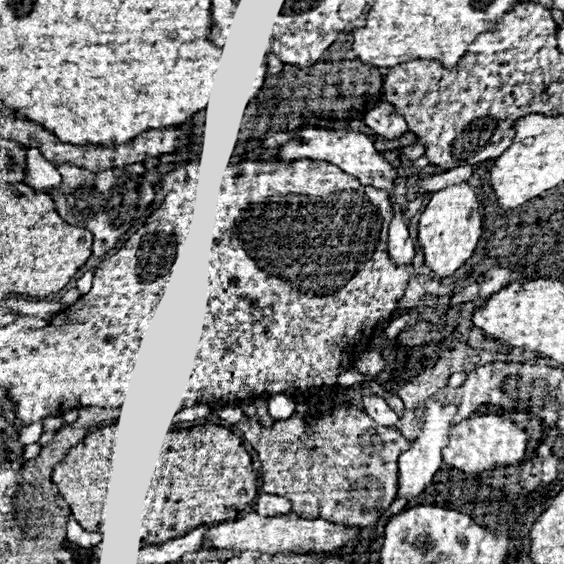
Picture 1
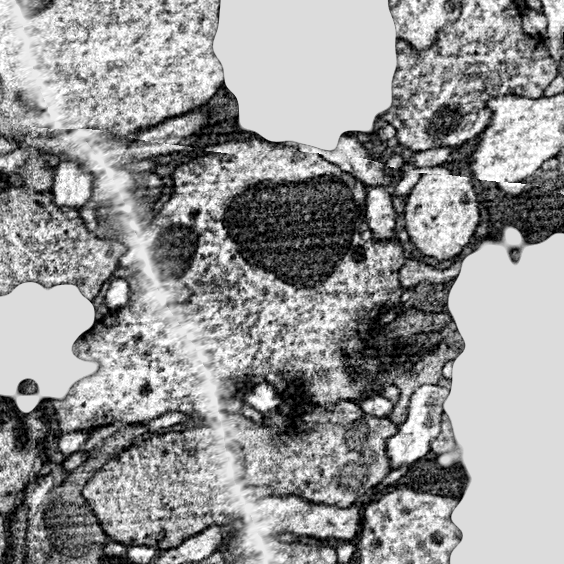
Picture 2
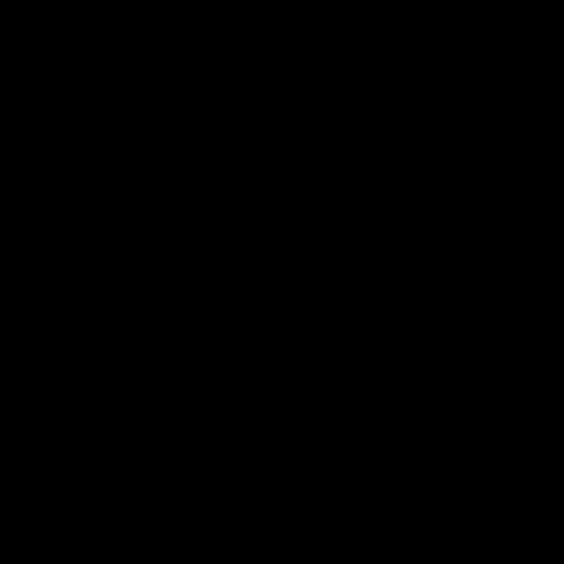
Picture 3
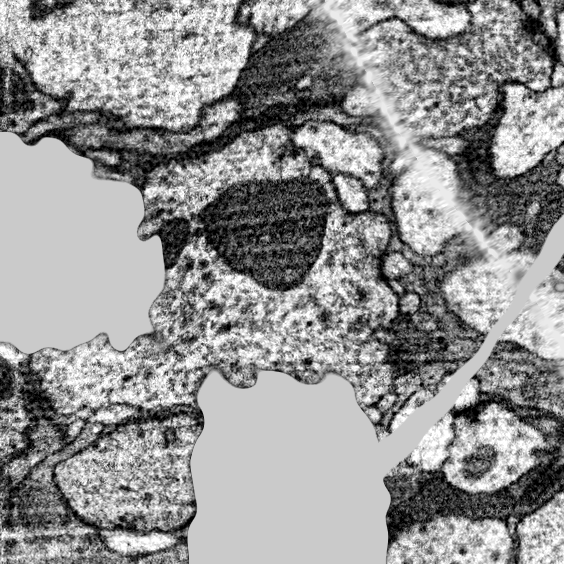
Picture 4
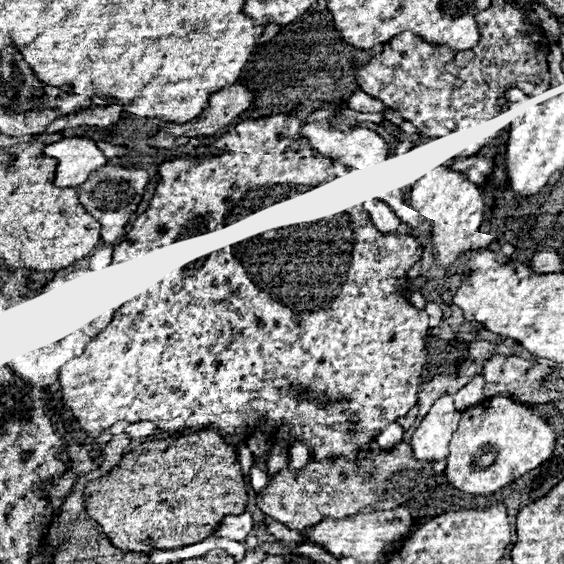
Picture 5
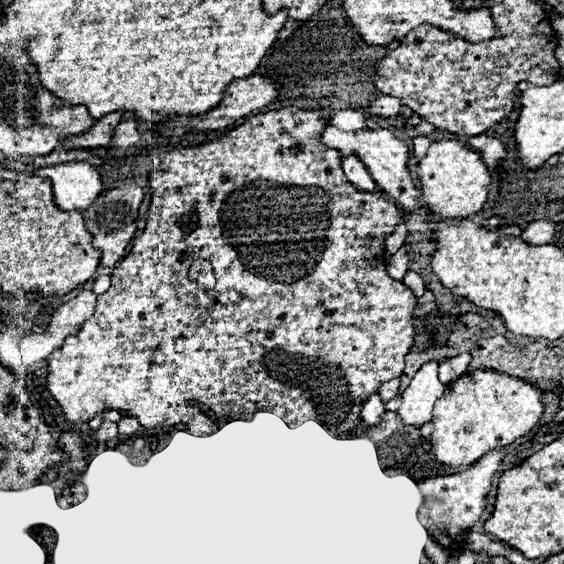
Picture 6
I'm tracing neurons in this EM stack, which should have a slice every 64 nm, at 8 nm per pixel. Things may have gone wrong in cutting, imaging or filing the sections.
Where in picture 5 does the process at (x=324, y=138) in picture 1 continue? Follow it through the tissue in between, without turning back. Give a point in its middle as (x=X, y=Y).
(x=362, y=149)

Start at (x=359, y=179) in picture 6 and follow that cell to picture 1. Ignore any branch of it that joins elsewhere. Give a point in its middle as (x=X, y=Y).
(x=401, y=248)

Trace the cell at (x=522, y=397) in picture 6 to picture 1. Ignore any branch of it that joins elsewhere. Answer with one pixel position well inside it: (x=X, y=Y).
(x=482, y=444)

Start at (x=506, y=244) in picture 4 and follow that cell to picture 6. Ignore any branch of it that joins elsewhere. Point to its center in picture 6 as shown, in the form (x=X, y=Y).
(x=541, y=233)

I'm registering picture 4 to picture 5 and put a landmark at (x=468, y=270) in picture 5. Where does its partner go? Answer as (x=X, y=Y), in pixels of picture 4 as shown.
(x=447, y=253)

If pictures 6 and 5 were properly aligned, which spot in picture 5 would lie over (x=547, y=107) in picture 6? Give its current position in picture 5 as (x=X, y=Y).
(x=541, y=118)

